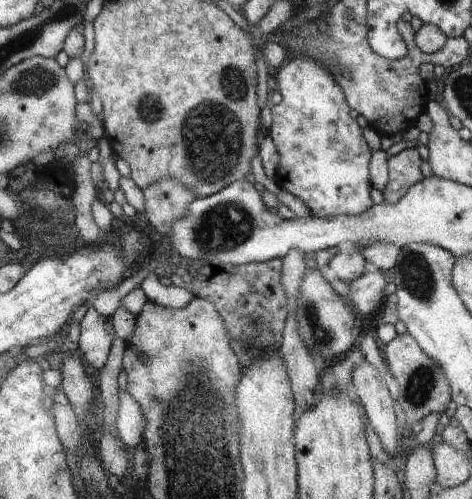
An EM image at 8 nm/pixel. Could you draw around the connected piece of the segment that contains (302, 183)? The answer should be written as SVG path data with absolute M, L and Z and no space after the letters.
M308 56L289 58L275 70L274 78L277 80L282 102L271 108L272 125L267 135L274 141L280 156L275 179L278 188L294 194L304 202L313 217L358 216L368 212L374 206L369 178L371 151L363 136L363 129L350 116L351 109L342 94L342 88L334 84L334 78L328 70L322 68L322 64L314 62Z

